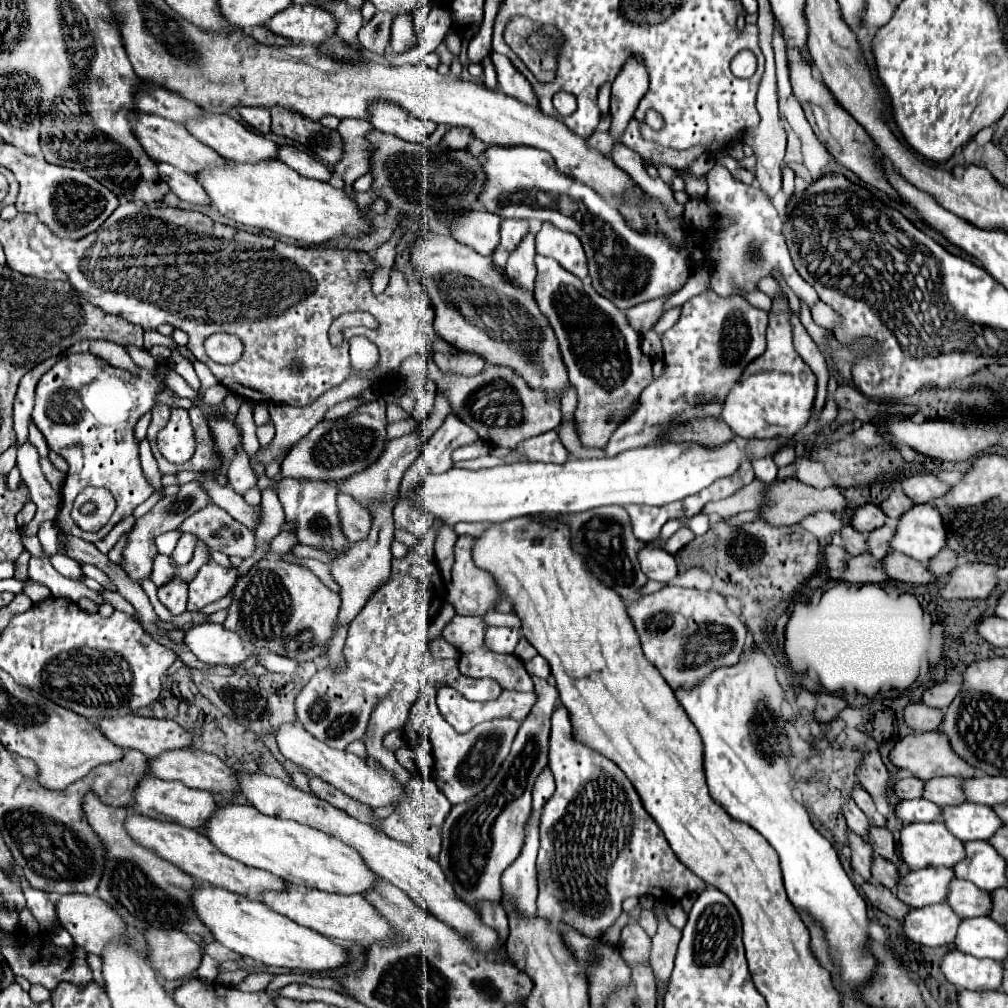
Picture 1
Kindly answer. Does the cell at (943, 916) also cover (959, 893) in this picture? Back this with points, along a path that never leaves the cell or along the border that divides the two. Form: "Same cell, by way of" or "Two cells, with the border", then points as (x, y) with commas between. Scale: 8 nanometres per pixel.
Two cells, with the border (946, 902), (946, 904), (950, 905), (950, 908), (953, 908), (953, 911), (957, 913), (958, 916), (964, 918)

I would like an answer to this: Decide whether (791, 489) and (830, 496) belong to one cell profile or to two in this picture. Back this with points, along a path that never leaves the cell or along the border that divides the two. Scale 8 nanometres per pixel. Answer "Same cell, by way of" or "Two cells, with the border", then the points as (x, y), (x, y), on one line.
Same cell, by way of (811, 495)

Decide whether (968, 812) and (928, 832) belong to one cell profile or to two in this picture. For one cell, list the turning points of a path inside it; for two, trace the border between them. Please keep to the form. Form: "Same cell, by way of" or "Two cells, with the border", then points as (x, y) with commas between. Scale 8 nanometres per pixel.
Two cells, with the border (942, 820), (945, 822), (946, 828), (951, 833), (953, 833), (955, 837), (958, 837), (961, 841), (964, 842)

